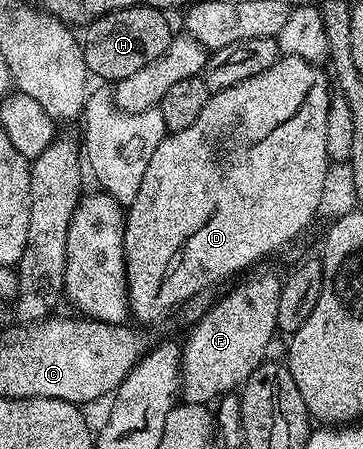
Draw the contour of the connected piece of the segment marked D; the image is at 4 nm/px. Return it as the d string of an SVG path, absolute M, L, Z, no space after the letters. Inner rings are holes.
M285 55L278 58L275 65L271 65L271 69L267 69L263 73L259 73L255 77L247 77L247 81L239 81L239 85L231 85L231 89L223 89L222 91L212 92L207 101L207 105L203 105L203 113L199 113L199 117L195 117L192 125L187 125L187 129L179 129L172 133L166 134L163 142L159 145L159 149L155 149L155 154L151 157L151 162L147 164L147 173L143 173L143 185L139 185L139 193L135 193L135 201L128 204L125 212L125 280L127 281L127 289L129 290L129 314L135 320L141 323L157 323L164 315L169 315L178 310L188 299L198 298L208 287L213 287L216 283L221 283L224 279L229 279L232 275L249 267L252 263L260 261L264 255L269 255L272 251L277 251L280 247L285 247L313 218L317 215L317 210L321 207L321 198L325 195L325 182L329 179L329 167L331 168L331 160L327 153L327 109L331 98L331 83L327 78L326 72L320 66L314 65L300 59L294 55Z

